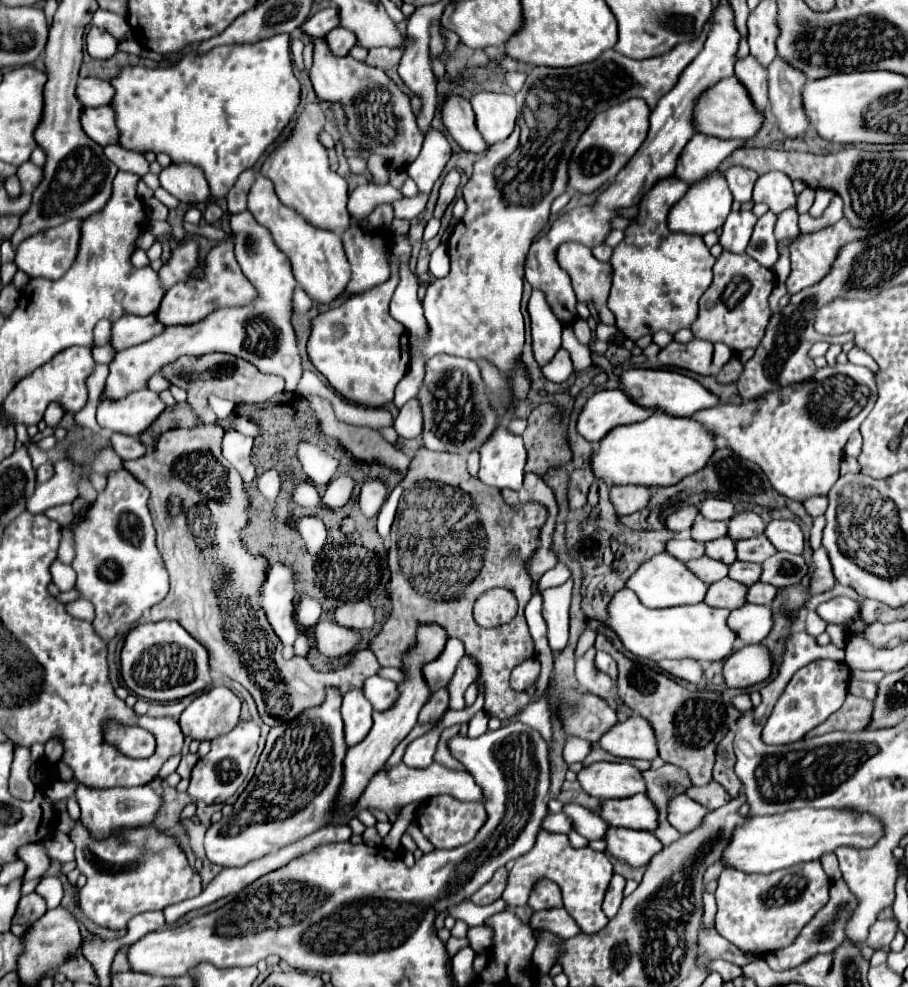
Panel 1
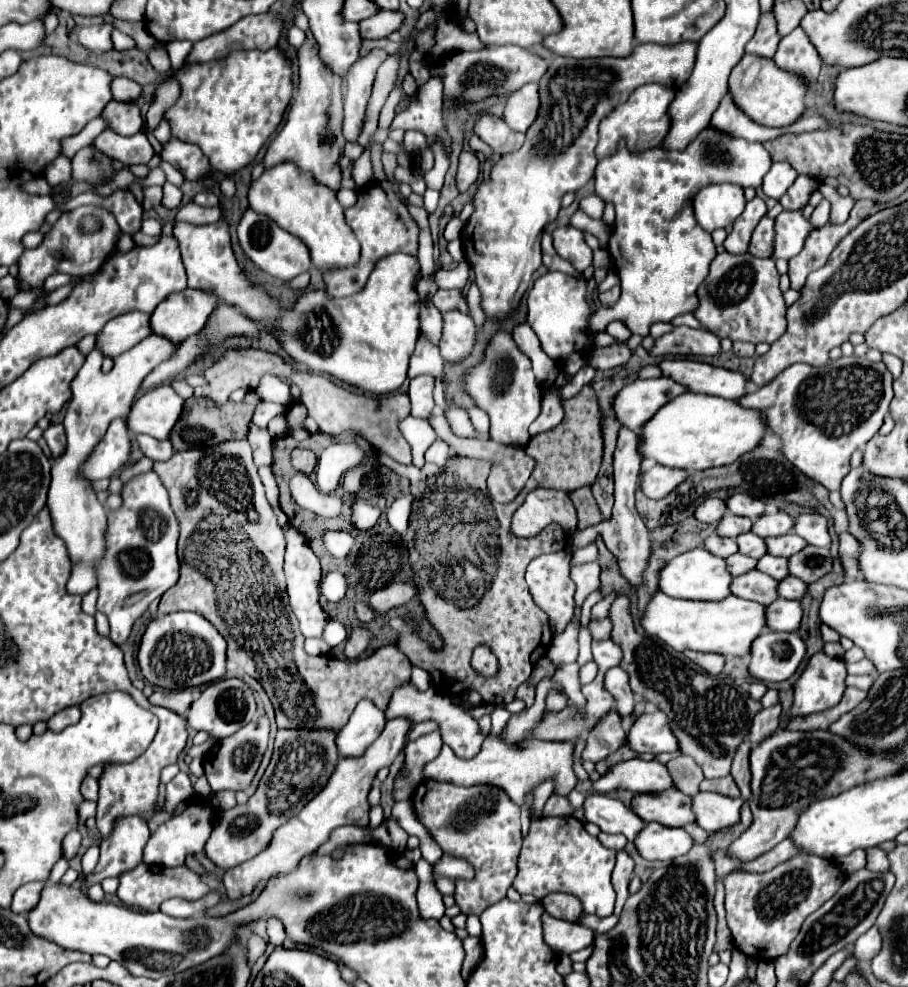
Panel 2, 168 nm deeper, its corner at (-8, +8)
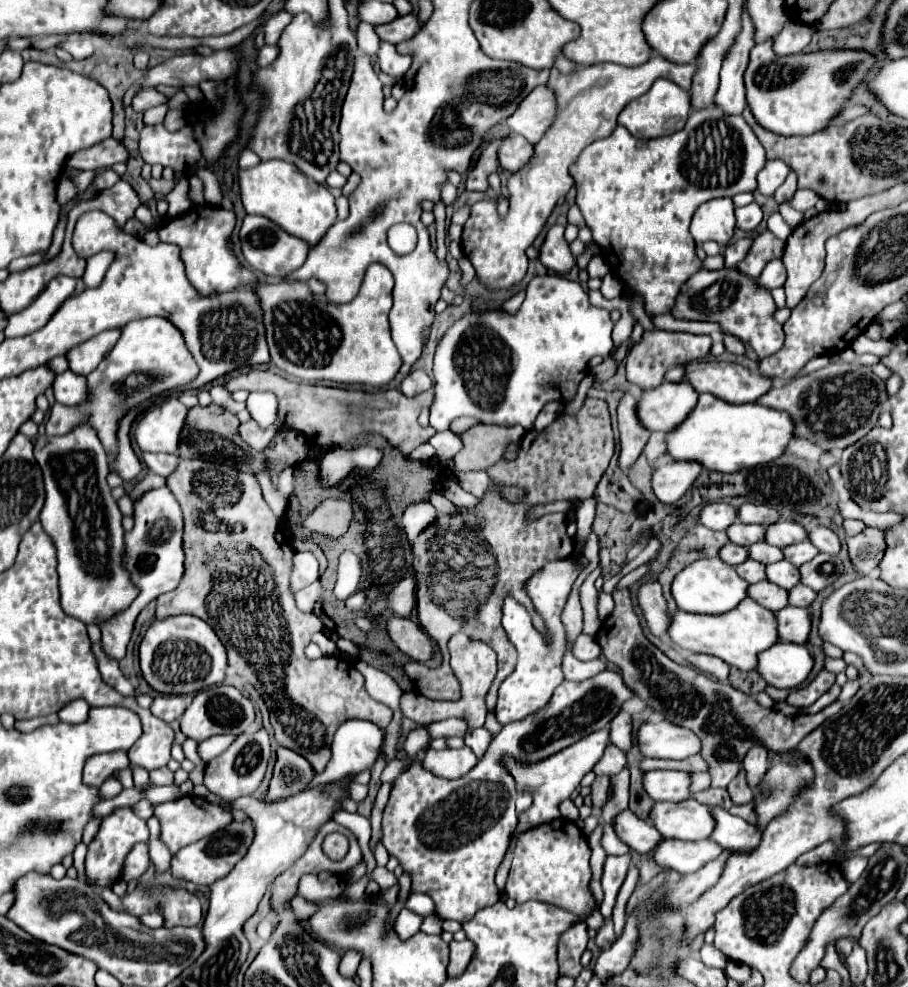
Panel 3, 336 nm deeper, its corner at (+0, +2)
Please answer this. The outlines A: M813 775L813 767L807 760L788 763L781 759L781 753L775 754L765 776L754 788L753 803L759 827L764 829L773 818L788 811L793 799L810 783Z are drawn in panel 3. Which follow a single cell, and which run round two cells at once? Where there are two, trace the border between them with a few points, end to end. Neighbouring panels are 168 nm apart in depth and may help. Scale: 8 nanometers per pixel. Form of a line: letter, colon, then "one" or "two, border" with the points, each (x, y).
A: one

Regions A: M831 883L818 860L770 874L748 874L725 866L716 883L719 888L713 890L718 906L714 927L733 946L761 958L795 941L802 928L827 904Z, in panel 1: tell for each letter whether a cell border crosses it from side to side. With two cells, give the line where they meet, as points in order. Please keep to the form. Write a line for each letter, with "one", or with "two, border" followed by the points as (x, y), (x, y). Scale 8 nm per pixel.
A: one

